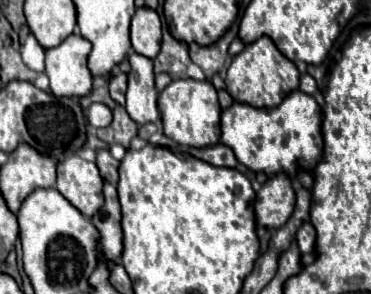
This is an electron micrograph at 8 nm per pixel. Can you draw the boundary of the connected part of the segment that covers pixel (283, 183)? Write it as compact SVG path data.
M280 173L268 179L256 193L254 213L258 227L280 229L294 211L294 187L288 175Z

